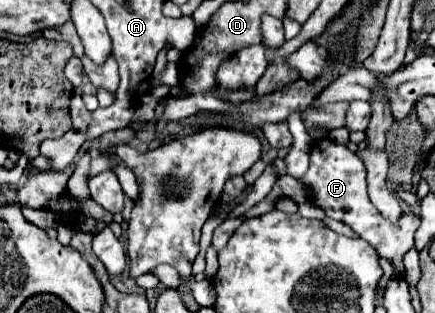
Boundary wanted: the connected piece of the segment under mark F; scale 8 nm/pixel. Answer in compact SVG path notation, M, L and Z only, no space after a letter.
M321 139L315 143L311 151L311 161L307 173L301 177L301 183L307 189L307 197L319 209L325 211L327 217L337 219L351 227L361 239L369 241L369 245L377 251L381 259L387 259L393 265L393 277L403 275L403 255L413 247L413 235L419 227L419 213L403 211L397 223L389 223L377 211L377 207L367 197L367 183L365 183L365 165L353 151L343 145L337 145L331 139Z

